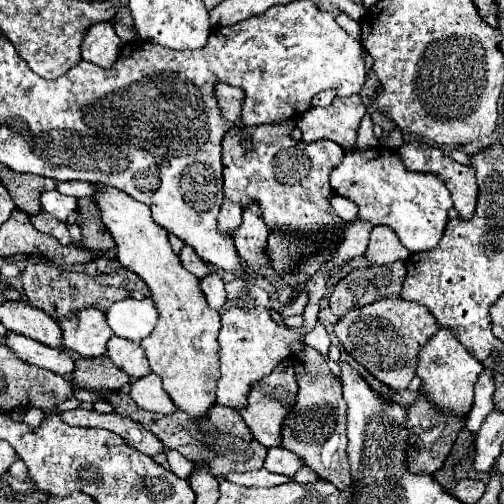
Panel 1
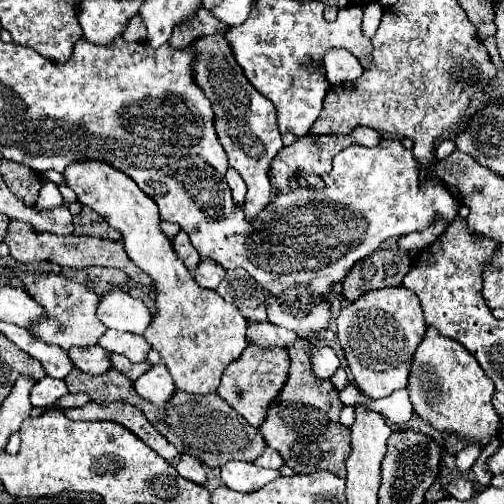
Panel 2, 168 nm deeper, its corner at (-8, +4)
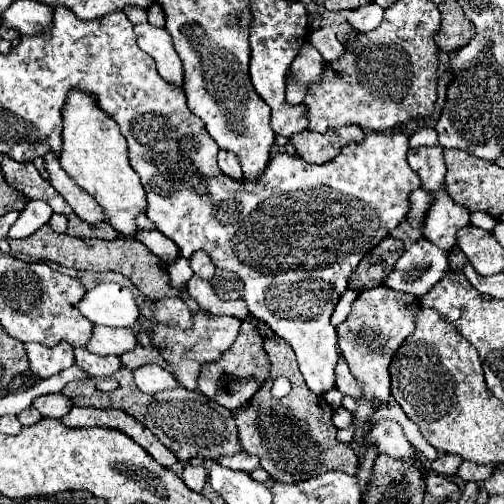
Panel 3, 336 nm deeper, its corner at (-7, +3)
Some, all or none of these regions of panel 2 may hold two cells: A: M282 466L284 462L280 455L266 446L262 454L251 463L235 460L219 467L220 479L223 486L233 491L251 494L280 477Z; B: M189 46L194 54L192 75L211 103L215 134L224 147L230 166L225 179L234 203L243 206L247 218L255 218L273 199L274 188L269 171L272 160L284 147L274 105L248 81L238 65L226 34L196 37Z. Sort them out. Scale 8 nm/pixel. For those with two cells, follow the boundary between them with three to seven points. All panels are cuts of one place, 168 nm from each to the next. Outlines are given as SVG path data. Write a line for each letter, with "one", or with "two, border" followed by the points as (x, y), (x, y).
A: two, border (253, 462), (254, 465), (278, 470)
B: two, border (230, 166), (241, 177), (246, 187), (243, 205)

